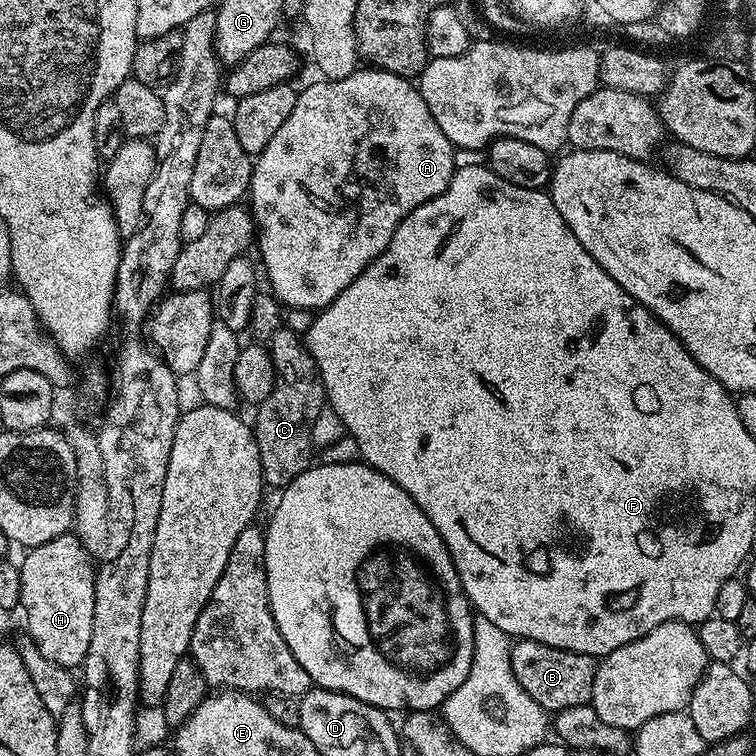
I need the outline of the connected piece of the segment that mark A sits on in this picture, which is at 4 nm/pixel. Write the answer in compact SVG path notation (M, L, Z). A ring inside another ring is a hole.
M358 68L348 77L340 80L319 79L303 88L297 93L293 113L286 121L282 122L282 127L274 133L274 138L266 142L266 150L262 150L259 156L255 157L252 165L252 182L250 185L250 215L256 225L256 236L258 237L258 248L260 244L260 260L262 272L268 275L268 284L271 295L285 309L288 308L316 308L323 310L327 308L354 278L359 276L380 257L382 250L390 246L390 238L394 238L394 230L398 230L401 222L413 212L418 206L437 197L446 186L449 185L450 178L456 169L454 154L455 145L449 142L438 124L434 121L434 116L430 113L425 99L422 98L415 83L405 76L394 75L384 69Z

